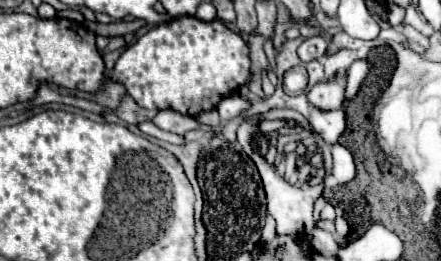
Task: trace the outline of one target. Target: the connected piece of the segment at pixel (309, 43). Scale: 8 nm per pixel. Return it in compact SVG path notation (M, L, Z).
M311 36L299 46L297 54L303 62L311 62L311 60L321 60L327 54L327 48L329 42L323 36Z

